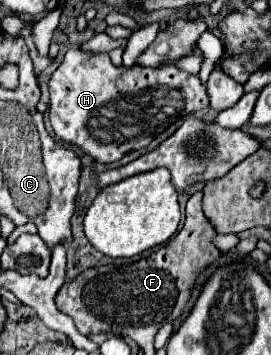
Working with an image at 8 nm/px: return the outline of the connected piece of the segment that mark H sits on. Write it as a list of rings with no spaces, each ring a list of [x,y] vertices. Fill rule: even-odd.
[[[73,48],[65,54],[61,66],[53,72],[49,80],[49,122],[53,126],[53,132],[59,140],[79,146],[85,154],[89,154],[93,160],[101,164],[117,162],[131,150],[145,148],[153,138],[157,138],[163,130],[177,122],[183,116],[201,112],[209,106],[209,98],[205,94],[205,86],[201,84],[199,76],[187,74],[179,70],[177,66],[159,66],[159,68],[147,68],[147,66],[113,66],[109,60],[109,54],[89,54],[79,48]]]

